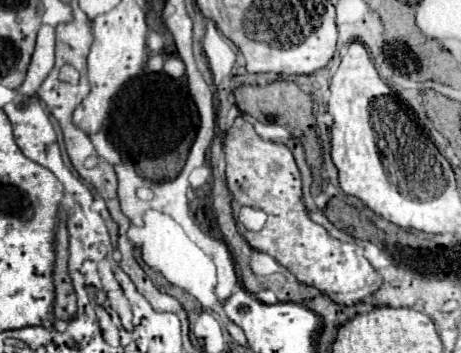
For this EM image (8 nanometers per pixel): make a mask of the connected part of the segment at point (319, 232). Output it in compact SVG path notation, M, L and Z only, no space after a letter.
M236 117L232 127L226 133L224 139L224 153L226 153L226 183L232 193L232 209L238 213L244 205L260 207L268 213L268 221L262 231L252 233L246 231L242 225L238 225L240 233L246 237L250 247L264 251L272 255L276 261L280 261L288 271L292 271L298 281L302 283L312 283L312 287L320 289L326 293L332 301L342 303L342 305L354 305L362 301L364 297L372 295L374 291L380 289L382 277L376 273L376 269L370 265L370 261L364 257L364 249L356 243L342 243L338 239L332 239L328 231L322 225L316 225L310 221L304 205L302 205L302 181L300 181L300 171L294 163L292 151L286 145L264 141L252 127L252 123L244 121L242 117Z

